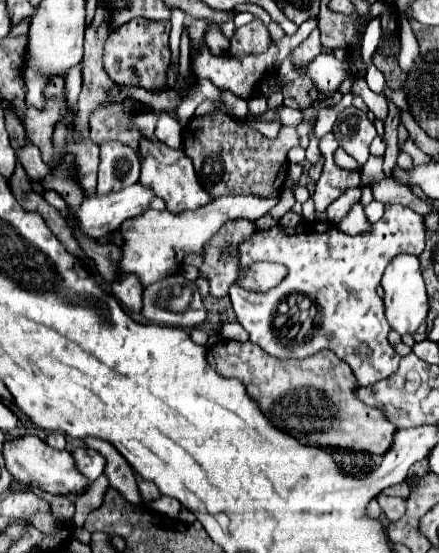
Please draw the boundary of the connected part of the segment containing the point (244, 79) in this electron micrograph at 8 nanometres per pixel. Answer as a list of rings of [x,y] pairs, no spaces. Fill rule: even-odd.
[[[312,17],[308,21],[304,21],[300,27],[298,27],[298,33],[296,37],[284,37],[282,41],[278,43],[272,43],[270,45],[270,51],[266,55],[260,55],[260,57],[244,57],[242,61],[236,61],[236,59],[230,59],[230,57],[216,57],[210,53],[208,45],[204,43],[204,33],[208,29],[208,21],[204,19],[194,19],[190,25],[188,25],[188,39],[190,39],[190,45],[192,45],[192,71],[198,79],[210,79],[214,85],[218,85],[220,89],[228,89],[232,91],[234,95],[242,97],[242,99],[250,99],[254,95],[254,89],[256,89],[256,83],[258,79],[266,73],[266,71],[272,71],[272,69],[278,69],[280,67],[280,61],[290,53],[290,49],[298,47],[302,43],[304,37],[310,35],[312,29],[318,27],[318,17]]]

